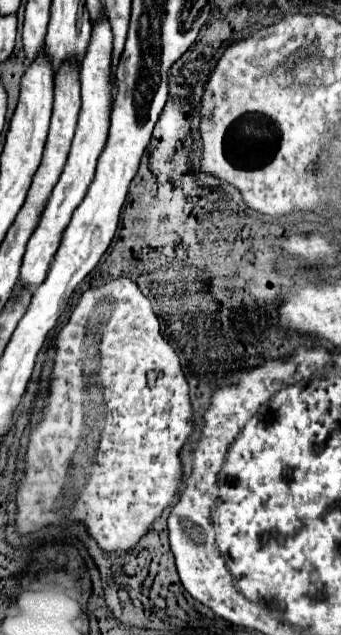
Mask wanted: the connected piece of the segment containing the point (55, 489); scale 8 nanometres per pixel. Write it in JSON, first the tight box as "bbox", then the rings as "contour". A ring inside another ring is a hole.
{"bbox":[16,277,194,551],"contour":[[[126,277],[108,281],[106,285],[98,289],[88,289],[70,321],[62,327],[58,335],[58,349],[56,349],[56,361],[54,361],[54,371],[50,375],[50,397],[48,405],[44,407],[44,417],[42,421],[32,429],[30,433],[30,445],[26,453],[26,477],[20,483],[20,489],[16,493],[16,529],[18,533],[30,533],[38,531],[46,525],[70,525],[74,521],[82,521],[88,525],[90,535],[100,543],[104,551],[116,551],[116,549],[130,549],[138,543],[138,539],[148,531],[150,523],[166,509],[166,505],[172,501],[172,497],[178,493],[178,483],[180,483],[180,457],[178,451],[182,449],[182,443],[192,435],[194,425],[192,425],[192,407],[188,399],[188,383],[184,377],[184,371],[180,367],[180,359],[174,353],[174,349],[168,345],[168,341],[160,333],[160,321],[152,313],[150,301],[140,293],[140,289]]]}

